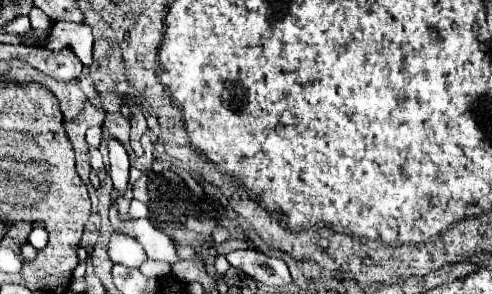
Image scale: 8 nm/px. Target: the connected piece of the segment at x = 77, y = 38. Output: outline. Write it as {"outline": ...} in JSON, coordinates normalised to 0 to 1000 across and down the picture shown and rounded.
{"outline":[[[114,71],[102,112],[102,133],[93,139],[93,167],[122,173],[122,167],[142,167],[171,221],[187,214],[187,153],[191,153],[191,119],[187,92],[175,78],[134,78],[134,71]]]}

